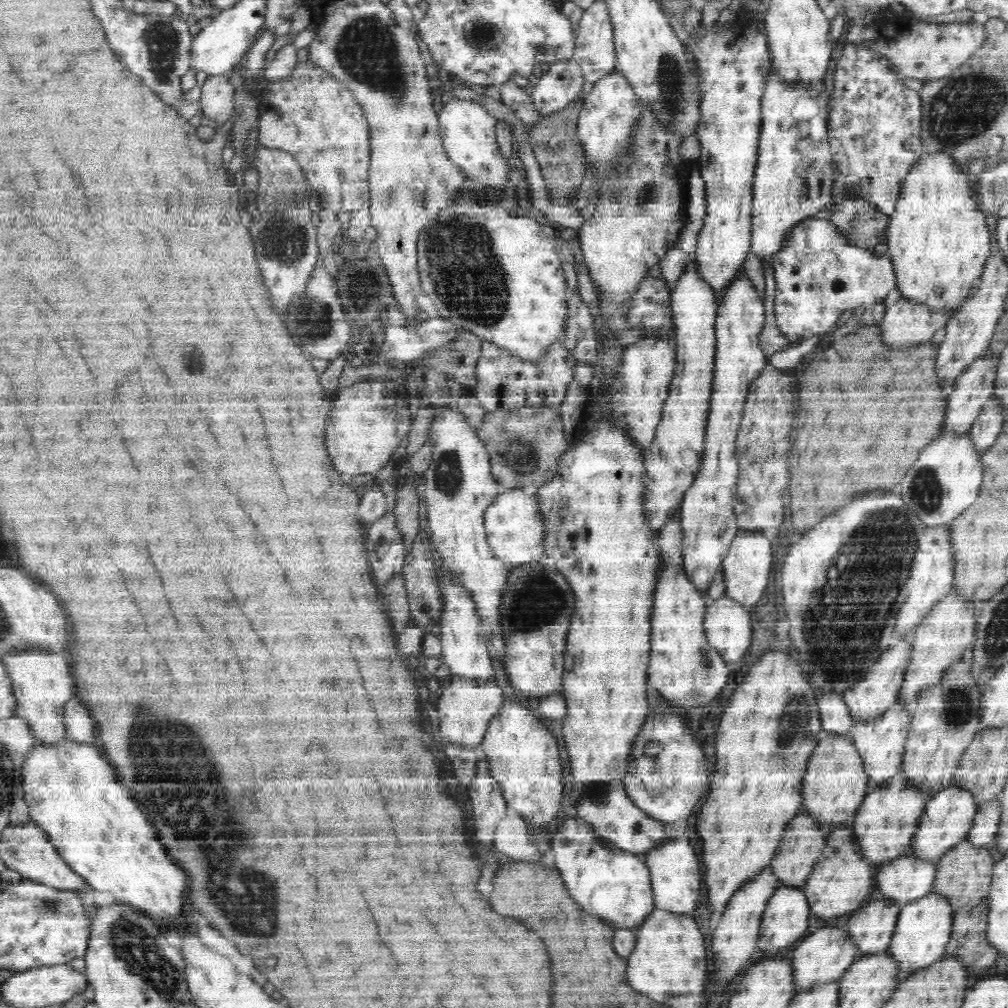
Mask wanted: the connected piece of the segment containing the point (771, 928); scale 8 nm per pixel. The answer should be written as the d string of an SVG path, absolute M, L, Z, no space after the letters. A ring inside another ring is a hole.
M780 883L770 897L766 912L763 914L761 934L757 942L758 948L772 953L795 945L805 935L806 928L810 926L808 923L810 913L812 913L811 905L802 886Z

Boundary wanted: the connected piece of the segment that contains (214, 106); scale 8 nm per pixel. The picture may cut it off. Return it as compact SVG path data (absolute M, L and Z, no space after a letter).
M216 72L200 76L200 87L202 114L219 123L229 120L235 109L235 90L228 79L228 74Z

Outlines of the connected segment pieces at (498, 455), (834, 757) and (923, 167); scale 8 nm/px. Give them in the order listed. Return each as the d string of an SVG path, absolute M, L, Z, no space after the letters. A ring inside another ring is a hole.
M550 406L488 412L484 424L478 428L477 437L485 442L493 474L506 489L538 490L556 476L564 453L570 449L562 413Z
M825 731L809 758L804 783L803 806L821 820L826 834L838 824L852 820L873 787L871 778L866 774L863 756L853 741L845 734Z
M927 152L914 160L900 187L895 211L890 215L886 241L902 296L930 307L954 307L958 310L977 284L982 266L990 254L990 230L986 216L976 209L966 169L960 167L951 152Z

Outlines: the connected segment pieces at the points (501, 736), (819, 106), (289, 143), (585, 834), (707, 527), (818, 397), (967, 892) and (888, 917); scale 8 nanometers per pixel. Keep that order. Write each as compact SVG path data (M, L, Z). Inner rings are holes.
M520 704L504 706L492 719L479 751L492 762L492 777L502 785L507 806L524 816L528 824L550 824L564 798L564 766L560 760L557 739L546 728L546 721Z
M770 75L765 93L763 96L764 109L763 109L763 123L760 137L760 150L758 155L758 162L756 167L756 174L754 177L754 200L753 200L753 215L751 226L751 244L750 253L760 258L763 265L771 265L771 262L786 248L787 240L791 235L793 228L803 219L808 219L810 216L816 216L818 212L827 210L829 203L832 203L833 199L833 180L832 180L832 166L830 166L830 152L828 152L828 112L826 112L826 106L828 106L829 97L824 93L824 87L818 85L817 89L790 89L790 87L780 83L776 79L776 75Z
M306 62L296 64L293 73L290 76L275 82L268 95L265 95L261 100L264 104L260 106L260 114L262 114L262 118L258 118L258 120L262 120L262 122L259 122L259 142L270 148L281 148L282 150L289 152L296 159L296 162L300 165L302 172L305 174L309 187L316 188L316 192L319 193L319 201L321 202L322 207L326 209L332 208L332 210L336 210L336 212L342 212L342 210L344 210L344 212L350 213L351 211L367 207L370 204L371 188L369 185L369 168L371 147L369 146L369 136L371 126L367 121L363 108L358 104L358 101L356 101L352 92L344 86L344 84L339 80L332 78L326 71L320 70L319 68L314 67L314 65L310 65L310 63Z
M568 820L558 834L552 840L552 850L556 856L558 872L570 892L570 896L588 912L598 918L604 918L606 922L622 929L638 930L645 923L648 916L656 910L655 894L652 886L650 869L643 857L635 855L616 847L610 847L596 835L594 827L590 823L578 826L578 822Z
M743 264L736 268L736 274L728 282L724 289L718 291L715 382L704 443L704 458L678 512L682 535L682 569L698 593L705 597L724 557L728 554L733 538L741 531L734 514L734 492L738 474L734 442L740 427L748 384L760 374L760 370L768 362L758 345L757 335L765 324L764 298L758 296L756 286L748 278Z
M874 322L872 326L864 326L854 334L840 338L830 344L826 352L820 352L812 364L799 368L794 379L796 384L800 384L800 392L796 392L796 442L792 444L790 508L794 526L798 526L800 532L808 530L824 514L848 504L848 500L852 500L860 490L894 488L916 462L920 448L936 437L945 425L952 382L938 374L939 345L928 340L920 346L890 348L882 344L880 332L880 324Z
M968 837L963 838L948 848L940 857L935 883L932 889L936 892L942 892L944 896L950 898L952 905L958 909L965 905L978 905L989 894L989 888L992 884L993 868L995 865L992 850L992 844L976 846Z
M888 896L874 897L874 900L867 899L864 906L854 911L849 918L847 928L849 928L851 935L855 936L856 942L859 944L860 954L889 948L900 912L902 912L900 902Z

